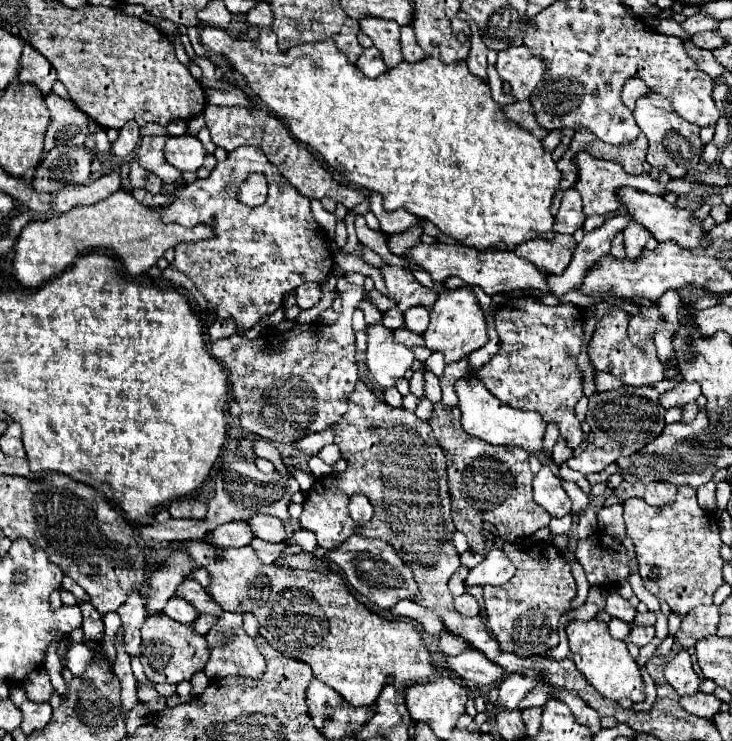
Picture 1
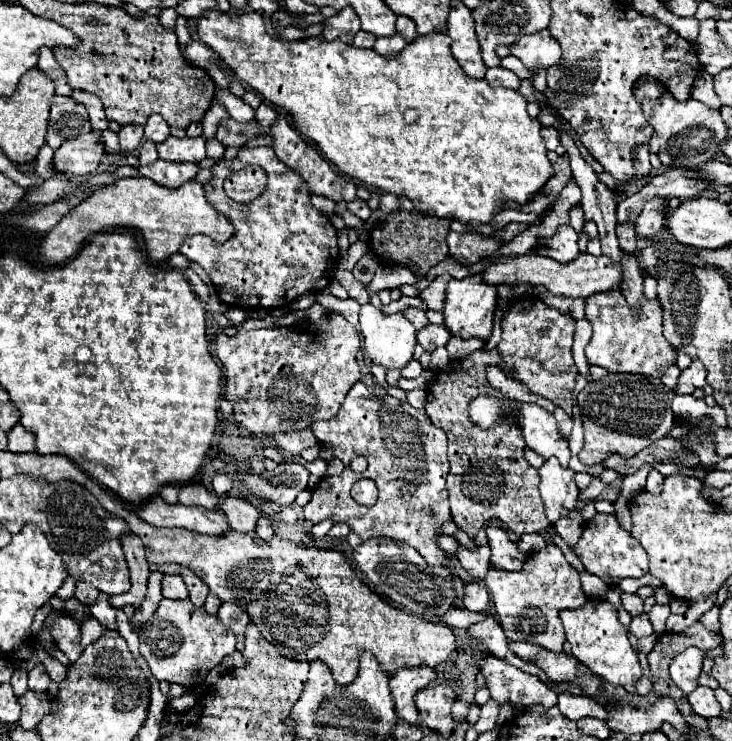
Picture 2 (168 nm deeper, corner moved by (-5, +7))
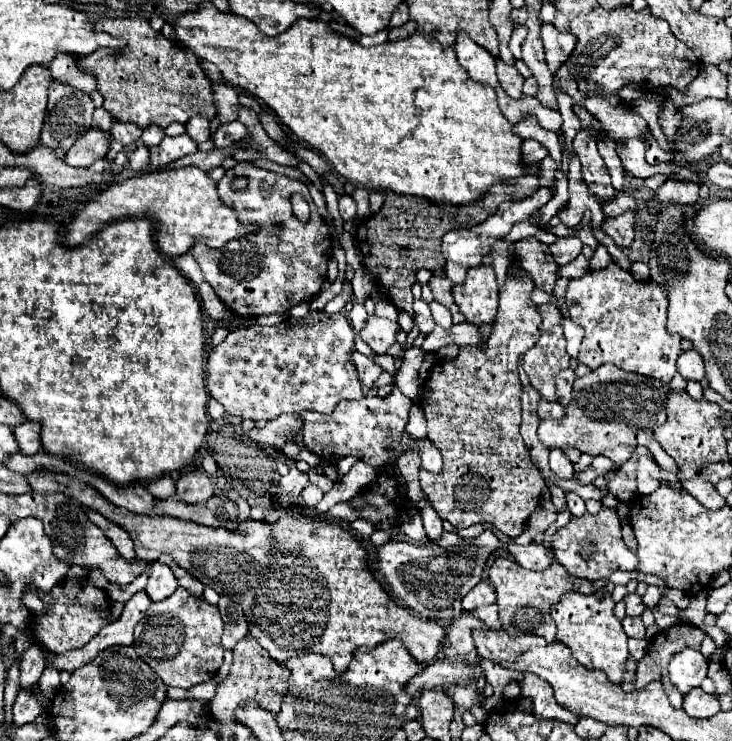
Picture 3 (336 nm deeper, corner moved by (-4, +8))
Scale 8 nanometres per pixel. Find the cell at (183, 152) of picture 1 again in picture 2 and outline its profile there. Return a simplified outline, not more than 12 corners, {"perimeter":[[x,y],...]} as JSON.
{"perimeter":[[174,138],[156,144],[170,162],[206,158],[204,138]]}

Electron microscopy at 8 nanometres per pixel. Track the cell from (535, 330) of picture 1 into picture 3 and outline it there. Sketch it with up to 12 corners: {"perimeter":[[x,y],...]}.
{"perimeter":[[539,305],[541,337],[523,355],[531,387],[557,401],[555,375],[569,367],[563,315]]}

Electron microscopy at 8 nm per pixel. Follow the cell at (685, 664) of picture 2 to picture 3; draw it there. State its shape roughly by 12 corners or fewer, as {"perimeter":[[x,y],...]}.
{"perimeter":[[691,647],[669,661],[671,683],[683,695],[707,675],[707,659]]}

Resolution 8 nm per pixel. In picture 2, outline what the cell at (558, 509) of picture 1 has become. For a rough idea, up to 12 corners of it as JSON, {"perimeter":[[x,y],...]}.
{"perimeter":[[542,464],[540,494],[554,524],[578,506],[574,470]]}

